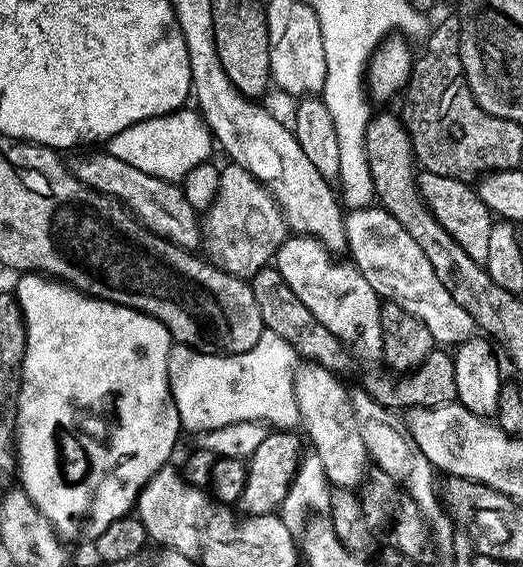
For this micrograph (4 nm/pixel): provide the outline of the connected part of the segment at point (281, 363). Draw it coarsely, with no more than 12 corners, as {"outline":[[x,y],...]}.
{"outline":[[297,353],[171,361],[179,422],[194,434],[237,422],[300,427]]}

